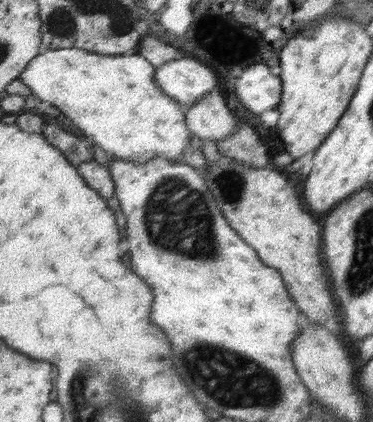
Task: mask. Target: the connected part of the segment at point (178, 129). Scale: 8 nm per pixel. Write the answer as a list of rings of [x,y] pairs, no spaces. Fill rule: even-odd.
[[[47,49],[32,60],[19,79],[44,106],[54,105],[103,151],[140,165],[155,157],[178,163],[191,141],[185,113],[155,82],[155,66],[137,53],[100,55],[89,51]]]

